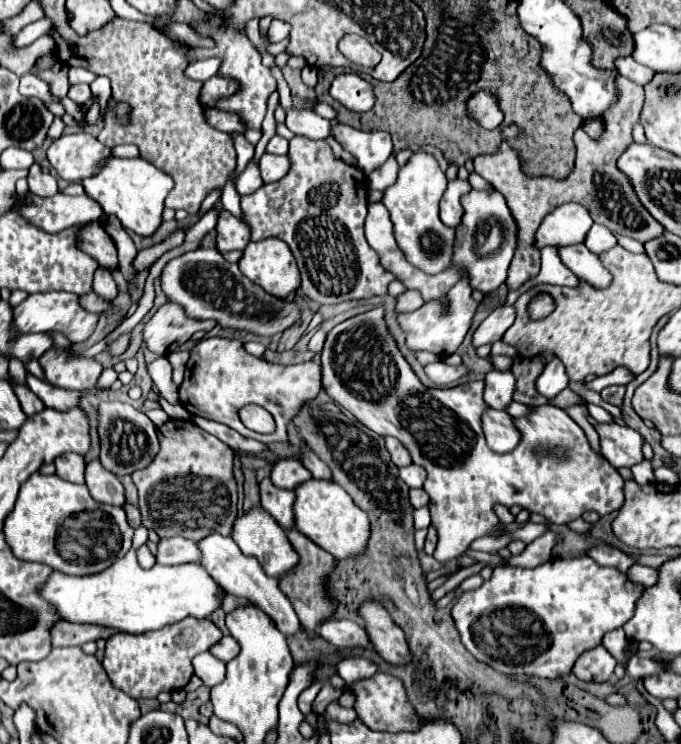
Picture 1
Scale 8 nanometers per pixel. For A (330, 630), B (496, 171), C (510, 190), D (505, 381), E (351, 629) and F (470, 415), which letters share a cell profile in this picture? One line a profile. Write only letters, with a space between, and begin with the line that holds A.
A E
B C
D
F

